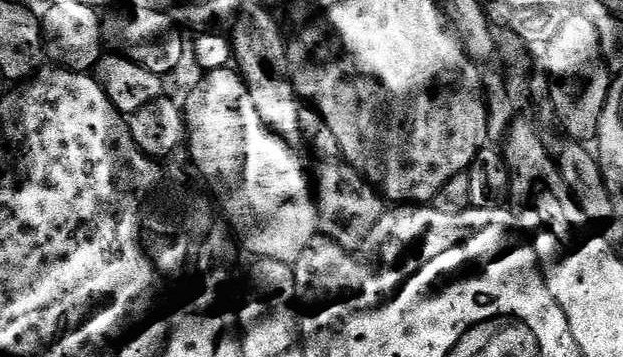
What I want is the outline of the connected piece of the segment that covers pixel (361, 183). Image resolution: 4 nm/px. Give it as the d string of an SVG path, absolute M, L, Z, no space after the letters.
M325 161L320 166L317 175L315 171L315 198L320 234L329 235L346 249L357 249L361 239L368 237L369 230L384 220L387 214L386 200L350 163Z

